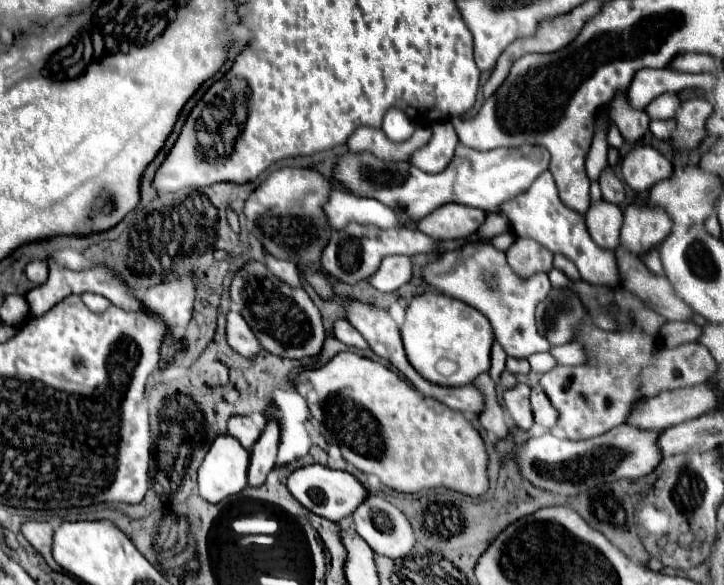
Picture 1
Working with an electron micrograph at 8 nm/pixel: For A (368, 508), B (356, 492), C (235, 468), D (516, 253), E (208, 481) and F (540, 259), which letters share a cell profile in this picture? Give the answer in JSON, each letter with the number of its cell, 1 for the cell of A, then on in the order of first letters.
{"A":1,"B":2,"C":3,"D":4,"E":3,"F":4}

